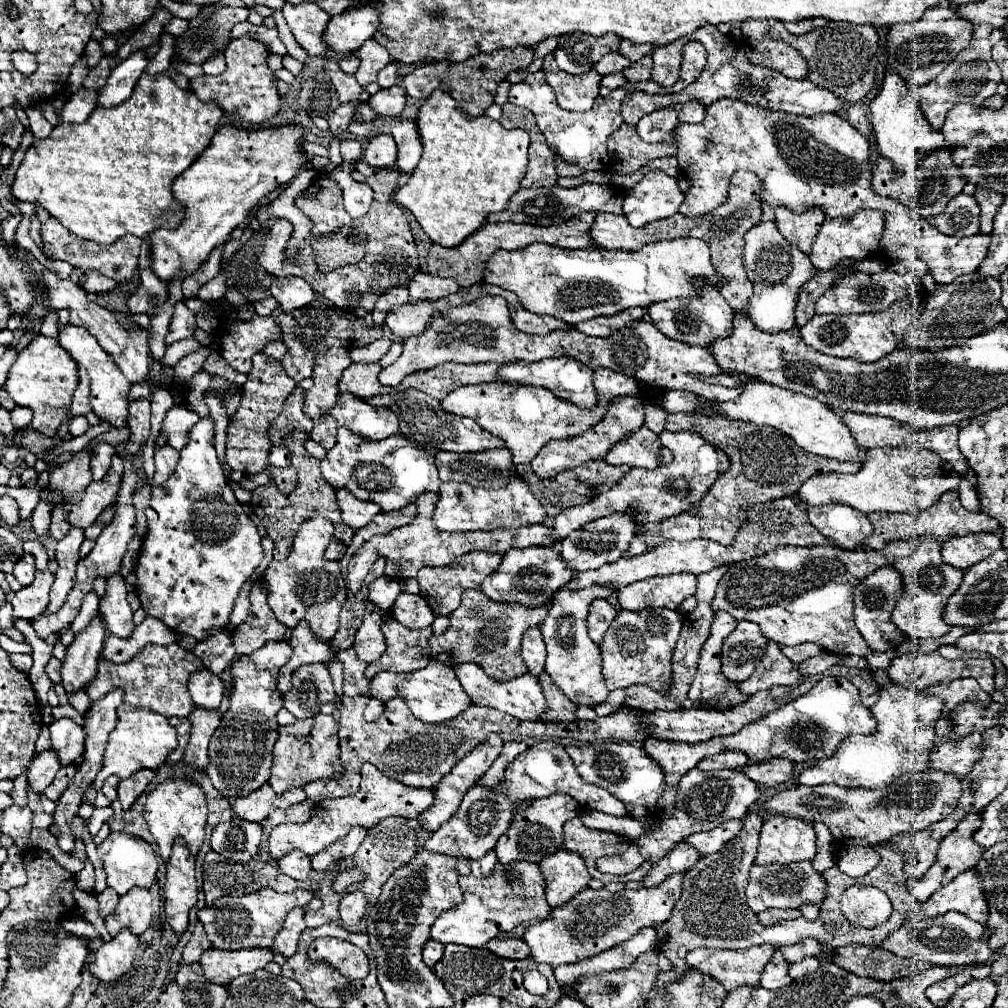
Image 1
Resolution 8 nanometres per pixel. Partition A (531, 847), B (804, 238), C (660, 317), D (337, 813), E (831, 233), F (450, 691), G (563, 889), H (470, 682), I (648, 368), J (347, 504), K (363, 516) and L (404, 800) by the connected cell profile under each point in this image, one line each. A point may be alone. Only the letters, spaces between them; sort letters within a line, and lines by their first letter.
A
B
C
D L
E
F
G
H
I
J K

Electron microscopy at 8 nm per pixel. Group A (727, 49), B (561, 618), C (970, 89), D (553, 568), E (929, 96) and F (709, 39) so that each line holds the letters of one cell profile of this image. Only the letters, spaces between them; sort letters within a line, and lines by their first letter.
A F
B
C E
D

